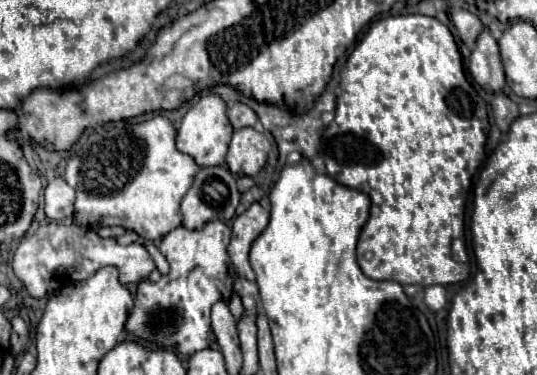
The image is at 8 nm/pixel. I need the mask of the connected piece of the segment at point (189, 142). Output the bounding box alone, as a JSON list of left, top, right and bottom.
[177,94,233,168]

